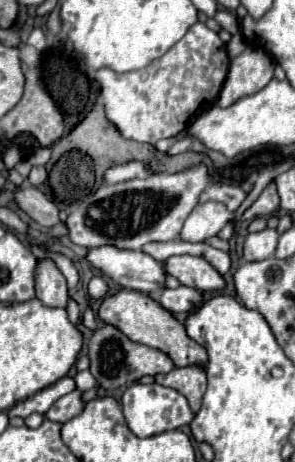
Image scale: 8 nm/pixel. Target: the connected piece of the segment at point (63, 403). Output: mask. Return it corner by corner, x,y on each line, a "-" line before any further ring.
73,390
71,394
65,394
61,396
45,414
47,420
53,420
53,422
67,422
71,420
73,416
77,416
79,412
83,410
83,402
81,402
81,392
79,390

